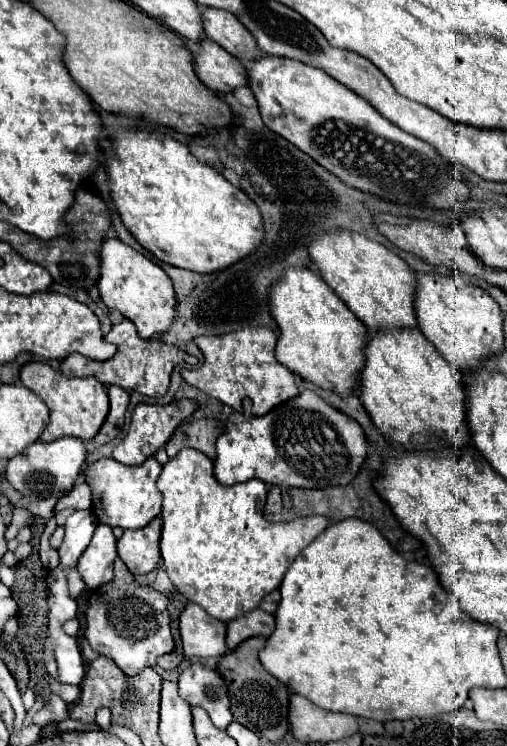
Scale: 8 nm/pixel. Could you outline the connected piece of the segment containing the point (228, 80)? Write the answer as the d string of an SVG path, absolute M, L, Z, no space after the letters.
M210 39L198 41L194 55L194 71L198 79L212 91L230 93L234 87L246 85L246 69L236 57Z

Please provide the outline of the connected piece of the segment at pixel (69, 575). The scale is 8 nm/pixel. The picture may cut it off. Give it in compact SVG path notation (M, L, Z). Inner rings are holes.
M74 567L66 569L66 579L68 579L68 593L70 593L70 597L76 599L86 589L86 585Z

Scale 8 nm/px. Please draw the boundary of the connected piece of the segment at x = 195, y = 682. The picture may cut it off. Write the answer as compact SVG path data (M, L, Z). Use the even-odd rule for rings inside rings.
M192 663L180 673L178 687L180 697L190 705L206 709L218 729L226 729L234 721L228 699L228 683L218 669L210 669L202 663Z

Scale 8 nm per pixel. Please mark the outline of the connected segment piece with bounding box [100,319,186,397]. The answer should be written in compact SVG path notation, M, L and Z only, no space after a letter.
M124 319L112 327L112 331L105 336L107 342L118 345L118 353L102 363L102 383L104 385L118 385L126 391L138 391L148 397L162 397L170 385L172 369L184 359L184 351L176 349L174 345L156 341L156 339L140 339L132 321Z

